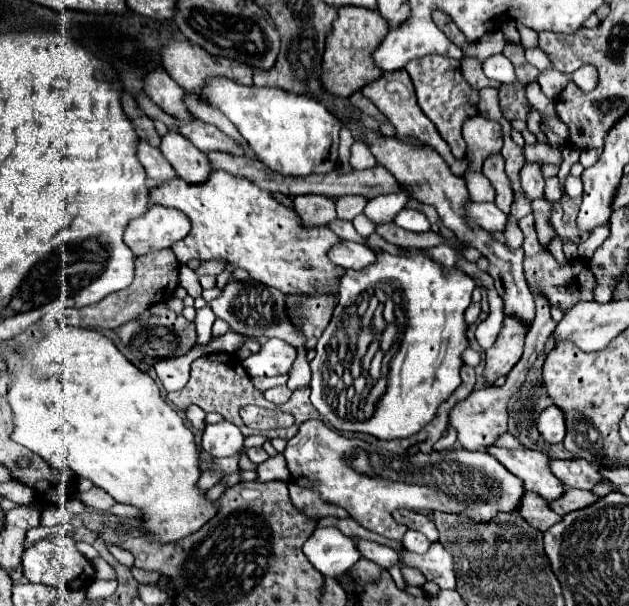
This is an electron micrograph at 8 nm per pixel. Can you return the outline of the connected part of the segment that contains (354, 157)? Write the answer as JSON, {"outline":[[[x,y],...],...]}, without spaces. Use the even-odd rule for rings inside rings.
{"outline":[[[354,143],[352,145],[352,155],[350,155],[350,165],[352,169],[370,169],[376,165],[374,155],[370,153],[370,149],[364,143]]]}

